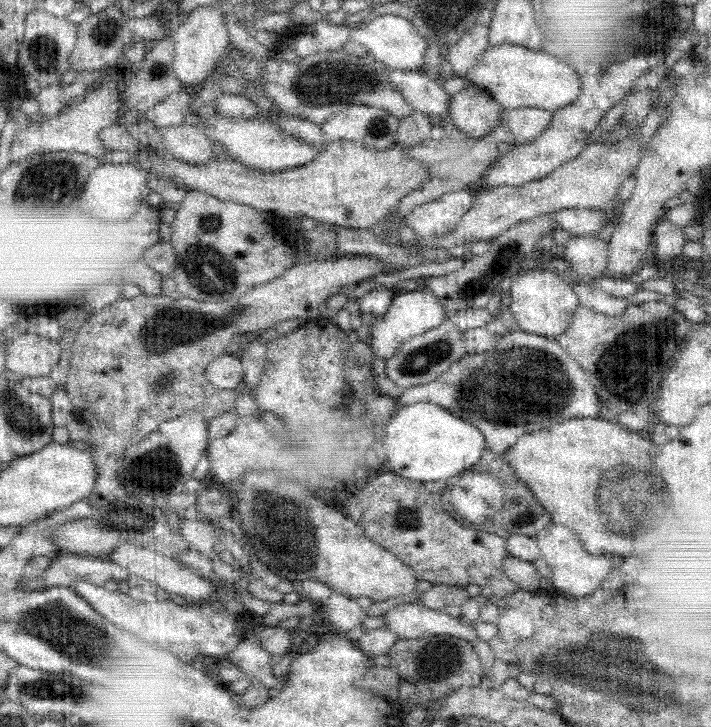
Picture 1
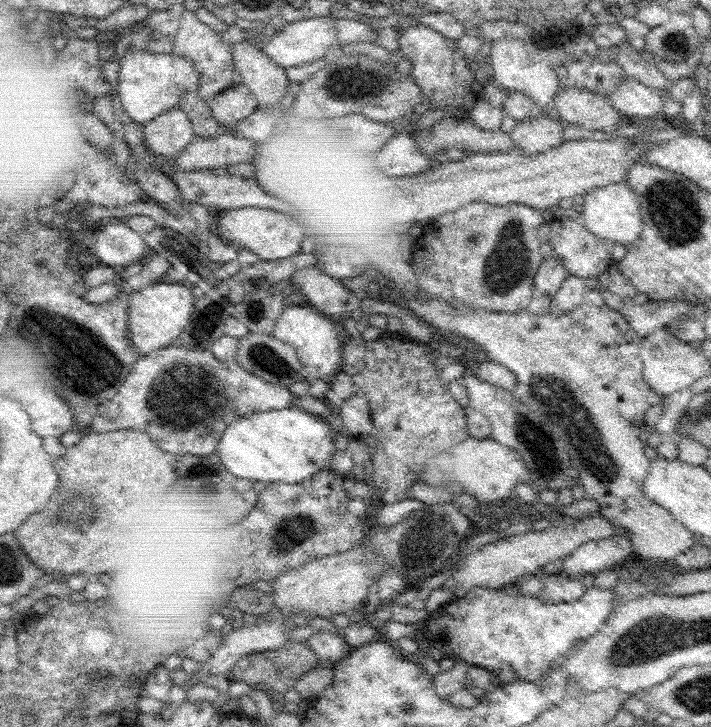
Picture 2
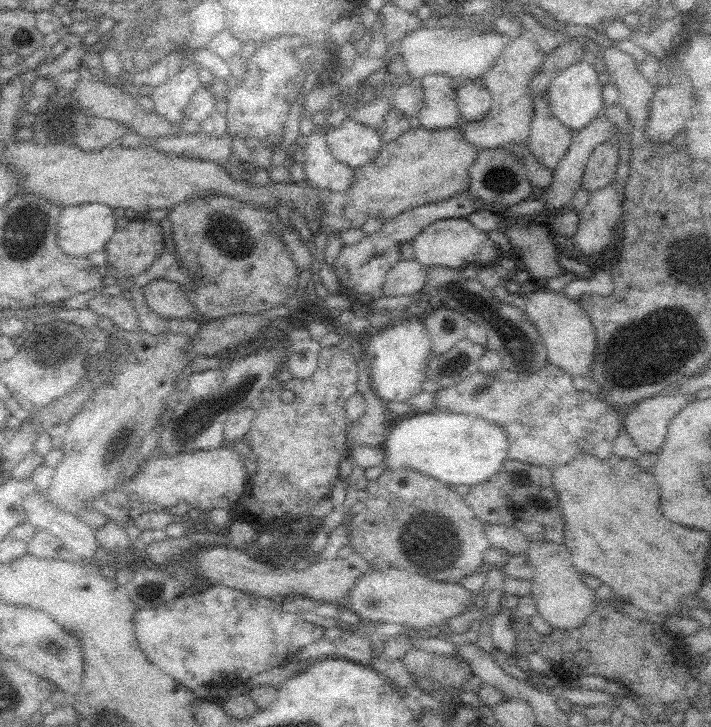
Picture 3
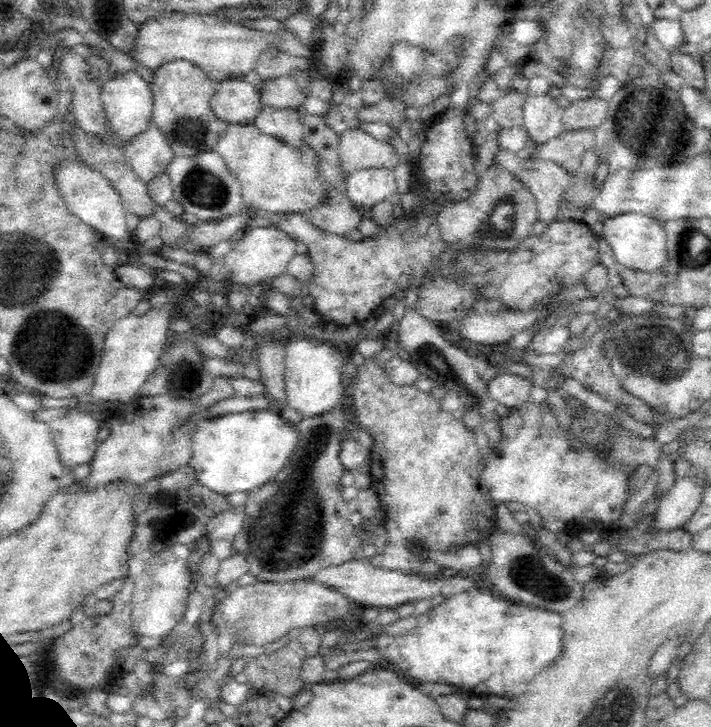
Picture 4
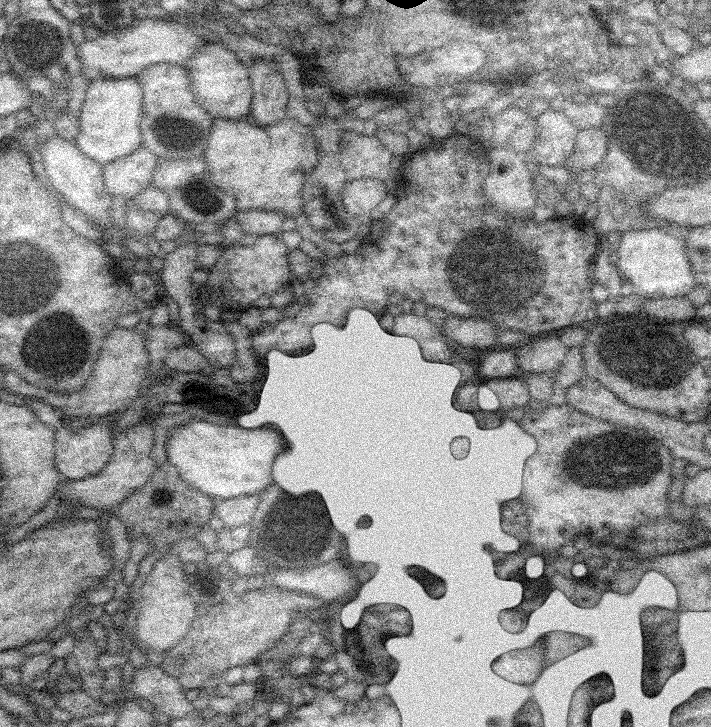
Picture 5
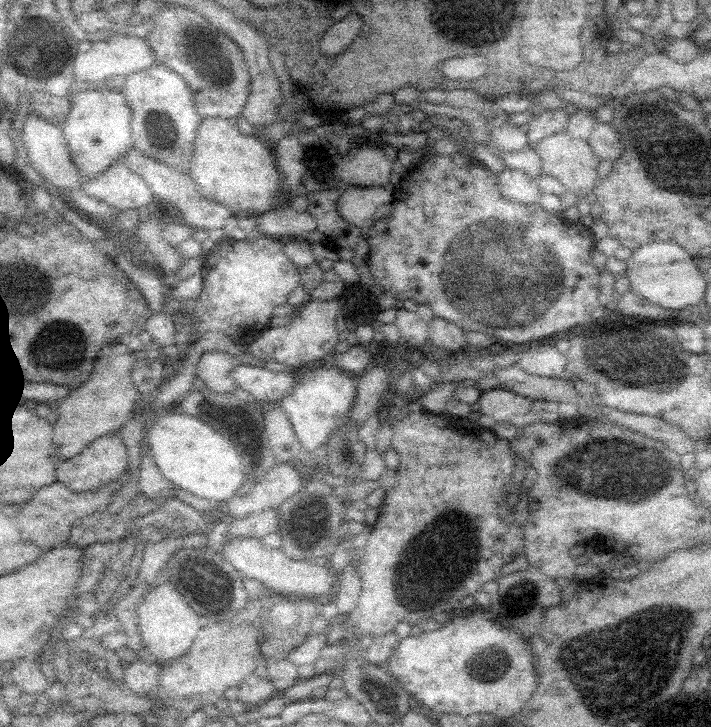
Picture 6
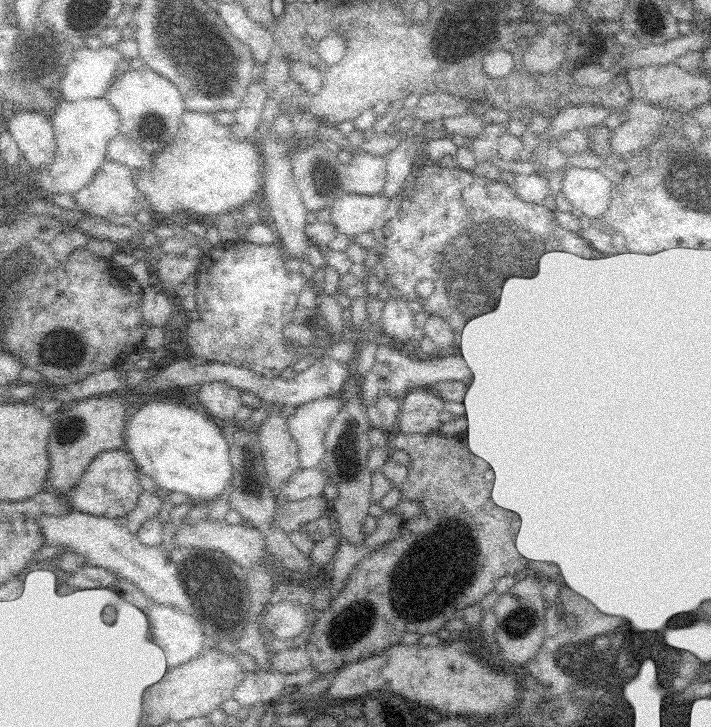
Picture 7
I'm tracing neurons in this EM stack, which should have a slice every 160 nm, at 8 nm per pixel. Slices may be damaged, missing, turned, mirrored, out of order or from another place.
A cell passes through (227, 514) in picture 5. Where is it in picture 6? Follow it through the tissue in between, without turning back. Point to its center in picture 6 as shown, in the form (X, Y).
(284, 481)

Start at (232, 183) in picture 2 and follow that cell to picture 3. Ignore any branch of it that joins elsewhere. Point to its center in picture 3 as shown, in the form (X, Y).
(360, 268)

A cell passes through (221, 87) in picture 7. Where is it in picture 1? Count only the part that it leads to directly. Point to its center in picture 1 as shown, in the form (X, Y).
(475, 115)

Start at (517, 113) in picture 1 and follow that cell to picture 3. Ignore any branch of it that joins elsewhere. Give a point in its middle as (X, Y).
(548, 139)

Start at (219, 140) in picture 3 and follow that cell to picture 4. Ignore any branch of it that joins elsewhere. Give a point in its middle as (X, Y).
(568, 151)

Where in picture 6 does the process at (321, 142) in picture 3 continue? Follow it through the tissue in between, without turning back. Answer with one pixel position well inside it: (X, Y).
(359, 204)

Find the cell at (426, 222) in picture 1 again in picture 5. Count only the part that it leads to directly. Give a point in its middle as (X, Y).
(246, 274)

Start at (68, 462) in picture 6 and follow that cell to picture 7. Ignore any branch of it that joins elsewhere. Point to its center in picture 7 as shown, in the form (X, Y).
(110, 488)

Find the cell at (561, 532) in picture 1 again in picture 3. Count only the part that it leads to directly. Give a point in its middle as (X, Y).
(559, 597)

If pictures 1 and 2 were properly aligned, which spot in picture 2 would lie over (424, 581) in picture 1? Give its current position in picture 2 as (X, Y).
(286, 581)

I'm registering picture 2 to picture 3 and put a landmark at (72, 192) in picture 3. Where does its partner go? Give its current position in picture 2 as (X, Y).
(638, 192)

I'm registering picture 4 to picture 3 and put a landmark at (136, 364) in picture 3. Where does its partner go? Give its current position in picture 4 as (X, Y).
(574, 364)

